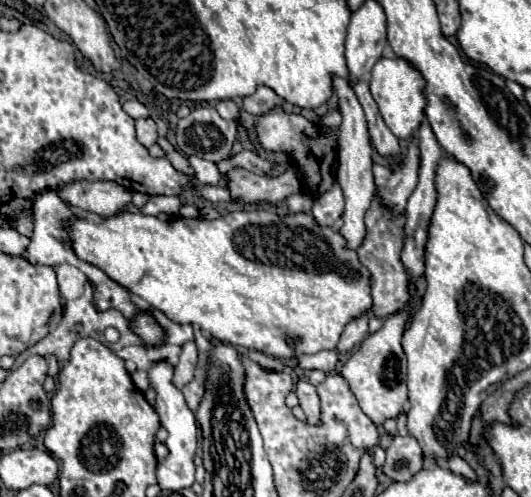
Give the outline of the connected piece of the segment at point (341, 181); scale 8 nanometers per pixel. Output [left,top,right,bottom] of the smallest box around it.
[334,77,374,249]

